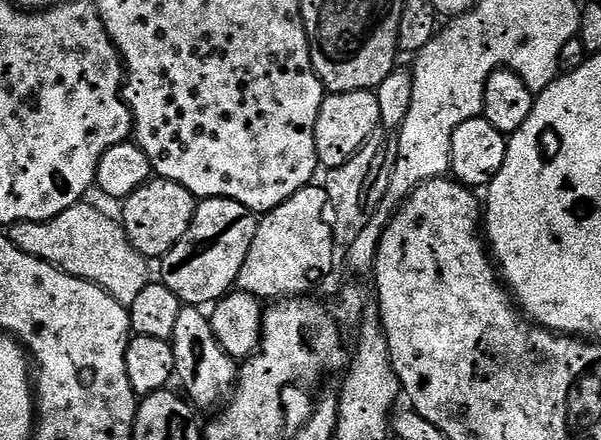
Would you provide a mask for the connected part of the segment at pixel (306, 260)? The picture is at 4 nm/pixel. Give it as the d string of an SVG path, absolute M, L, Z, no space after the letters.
M318 184L301 188L293 196L289 196L289 200L260 217L257 236L253 236L249 256L245 256L245 264L241 264L238 289L260 300L286 300L310 295L314 286L321 285L334 272L335 250L337 251L337 243L331 232L326 189Z

